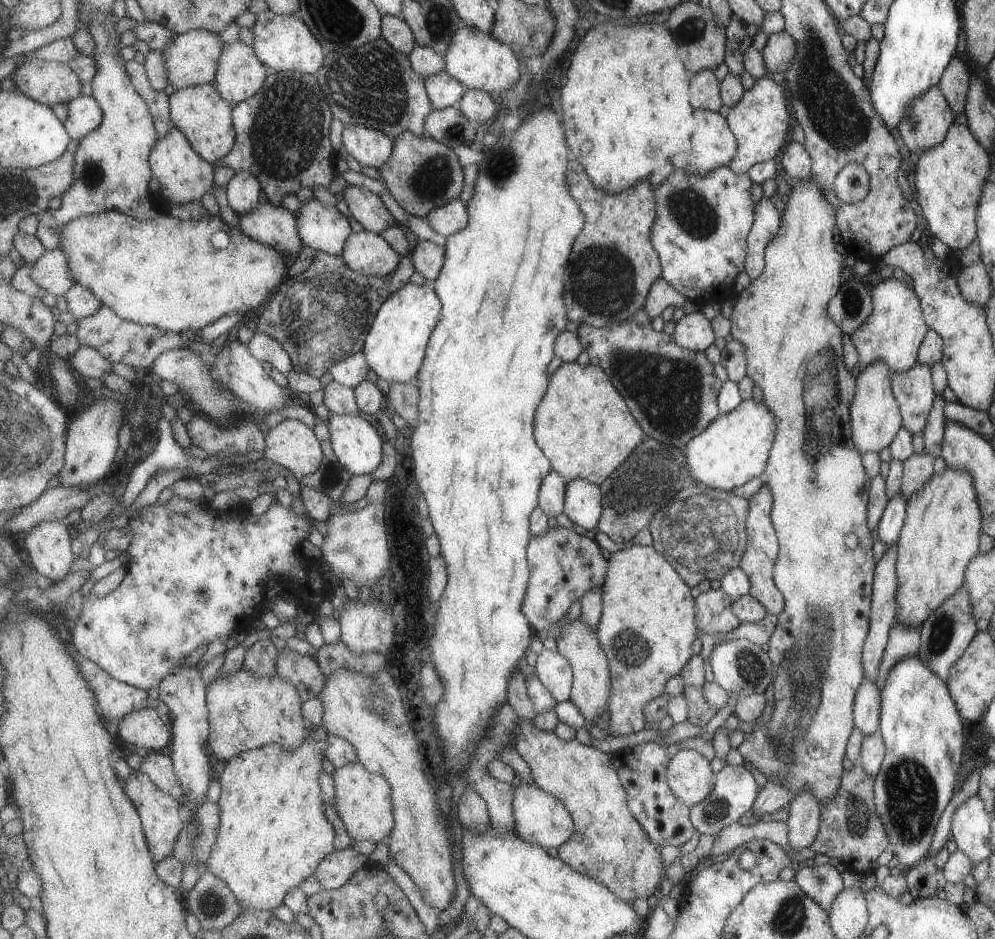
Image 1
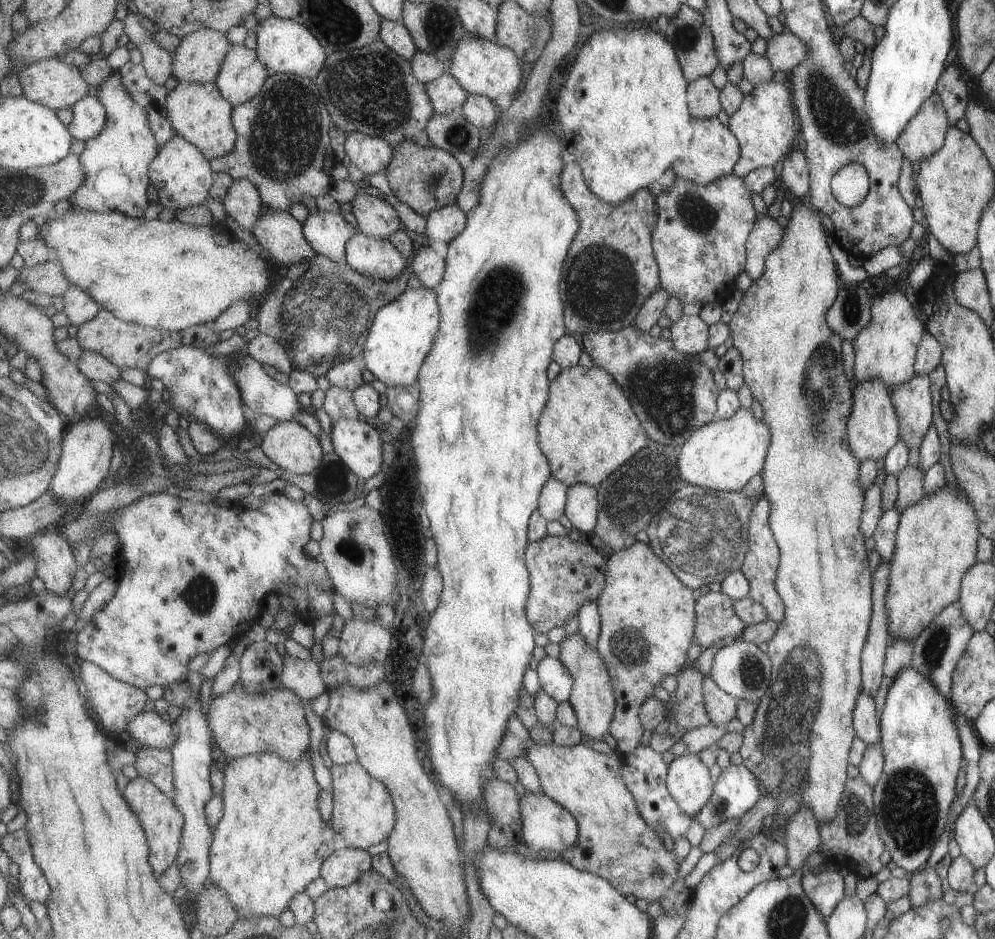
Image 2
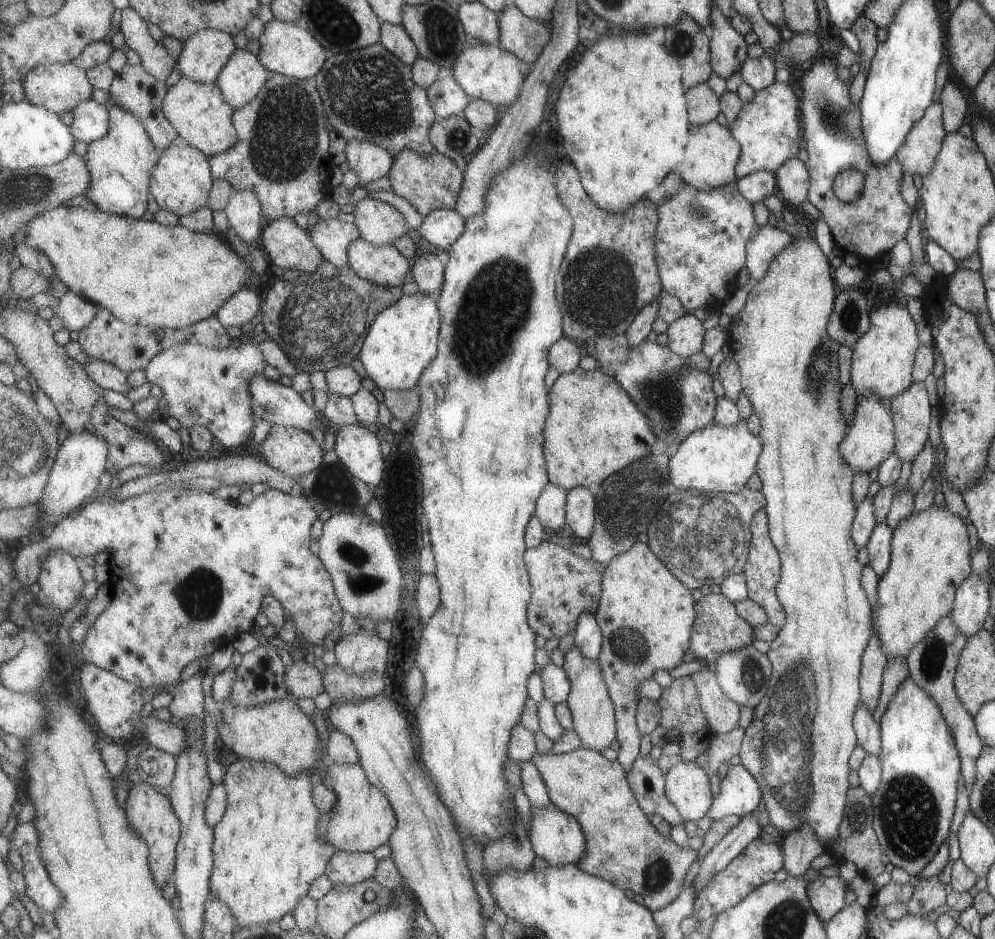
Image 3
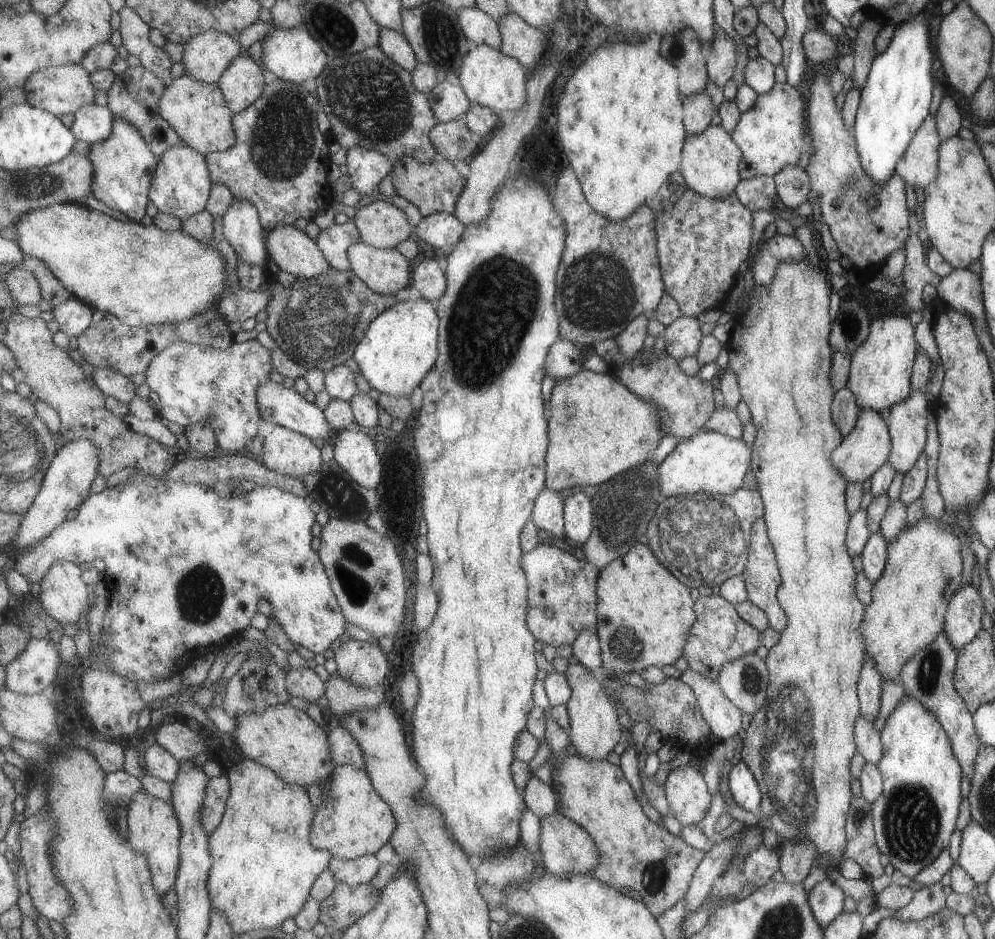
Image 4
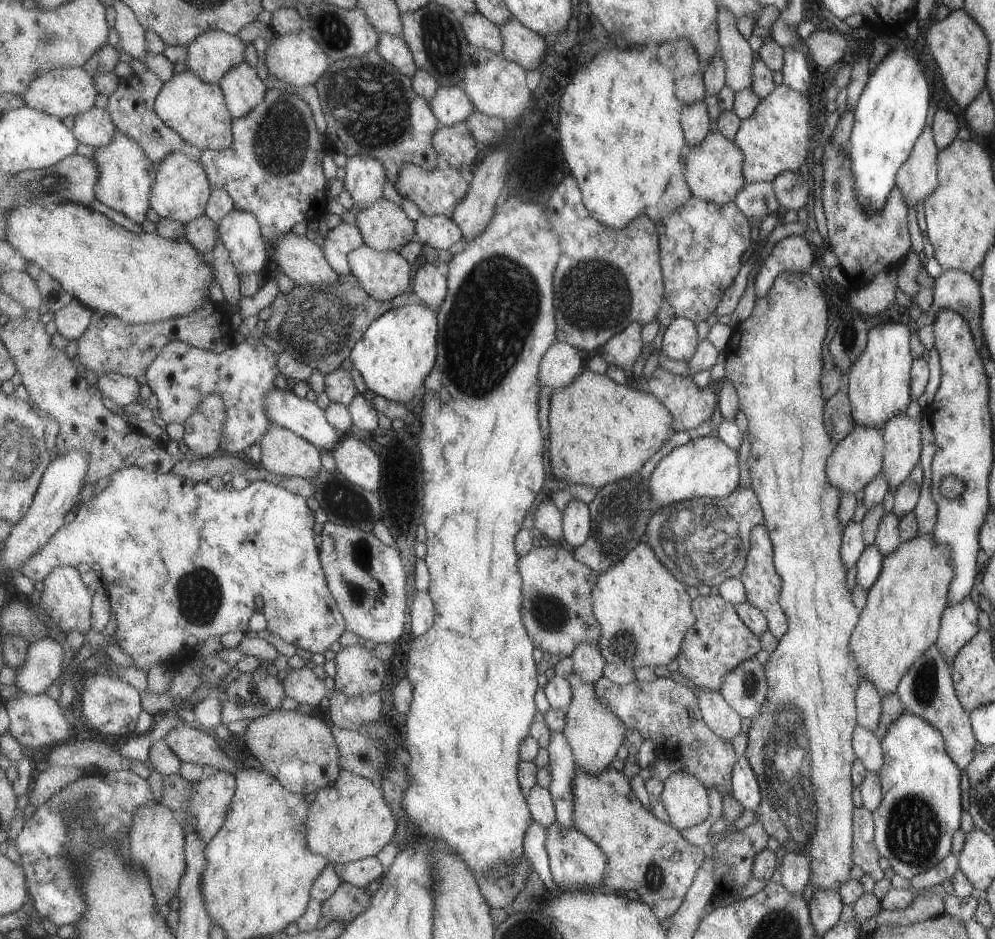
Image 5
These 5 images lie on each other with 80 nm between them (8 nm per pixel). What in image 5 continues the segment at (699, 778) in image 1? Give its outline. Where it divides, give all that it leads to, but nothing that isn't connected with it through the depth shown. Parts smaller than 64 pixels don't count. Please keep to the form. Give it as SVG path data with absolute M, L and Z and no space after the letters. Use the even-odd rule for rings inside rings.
M681 770L665 780L657 799L676 830L685 830L709 819L709 802L702 782Z

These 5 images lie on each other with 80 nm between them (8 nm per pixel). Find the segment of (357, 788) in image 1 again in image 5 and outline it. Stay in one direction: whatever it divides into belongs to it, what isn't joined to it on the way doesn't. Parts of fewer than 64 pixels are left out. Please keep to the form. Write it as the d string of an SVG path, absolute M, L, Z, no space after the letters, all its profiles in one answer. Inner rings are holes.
M342 769L335 783L316 792L315 801L311 804L311 810L307 816L307 846L310 846L309 850L313 854L325 856L329 864L343 865L377 856L387 844L393 843L397 828L399 828L399 820L393 808L385 800L379 784Z

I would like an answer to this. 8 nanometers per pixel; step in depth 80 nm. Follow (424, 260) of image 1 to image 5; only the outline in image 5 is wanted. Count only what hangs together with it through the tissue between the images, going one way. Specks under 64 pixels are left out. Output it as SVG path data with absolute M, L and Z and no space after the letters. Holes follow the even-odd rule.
M426 262L416 272L413 290L421 302L437 309L447 296L448 276L445 276L435 264Z

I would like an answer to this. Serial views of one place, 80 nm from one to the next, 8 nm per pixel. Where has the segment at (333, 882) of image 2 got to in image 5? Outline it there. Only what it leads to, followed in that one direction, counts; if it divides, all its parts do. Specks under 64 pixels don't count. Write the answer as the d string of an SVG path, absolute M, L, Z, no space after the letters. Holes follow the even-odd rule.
M377 856L368 857L356 862L337 865L337 873L343 881L359 888L366 888L375 880L381 880L387 868Z

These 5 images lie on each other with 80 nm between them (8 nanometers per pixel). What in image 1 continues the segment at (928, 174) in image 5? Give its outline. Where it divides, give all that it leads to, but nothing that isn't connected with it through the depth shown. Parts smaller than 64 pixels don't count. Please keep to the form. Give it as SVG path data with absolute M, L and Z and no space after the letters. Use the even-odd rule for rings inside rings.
M933 85L906 106L896 128L908 152L919 154L941 142L953 122L954 114L946 97L938 85Z

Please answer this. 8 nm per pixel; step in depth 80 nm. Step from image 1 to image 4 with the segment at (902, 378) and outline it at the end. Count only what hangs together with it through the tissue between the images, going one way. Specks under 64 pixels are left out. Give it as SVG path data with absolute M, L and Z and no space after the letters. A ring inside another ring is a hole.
M923 387L911 391L901 403L887 408L890 435L890 454L887 461L894 466L896 472L909 471L926 444L927 400L923 396Z

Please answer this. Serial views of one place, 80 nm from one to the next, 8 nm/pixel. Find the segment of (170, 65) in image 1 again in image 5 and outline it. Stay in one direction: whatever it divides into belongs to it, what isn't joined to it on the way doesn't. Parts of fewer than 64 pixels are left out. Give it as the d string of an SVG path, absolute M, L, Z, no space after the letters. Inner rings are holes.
M207 31L188 45L187 68L205 82L220 84L233 67L245 60L247 44L225 31Z

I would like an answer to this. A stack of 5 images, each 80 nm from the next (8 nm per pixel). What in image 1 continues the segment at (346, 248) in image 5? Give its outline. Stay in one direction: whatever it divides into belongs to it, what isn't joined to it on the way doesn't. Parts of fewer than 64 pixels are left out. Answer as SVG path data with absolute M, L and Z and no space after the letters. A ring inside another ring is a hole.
M312 198L301 203L298 229L302 242L316 251L341 255L353 234L351 222L337 208Z

